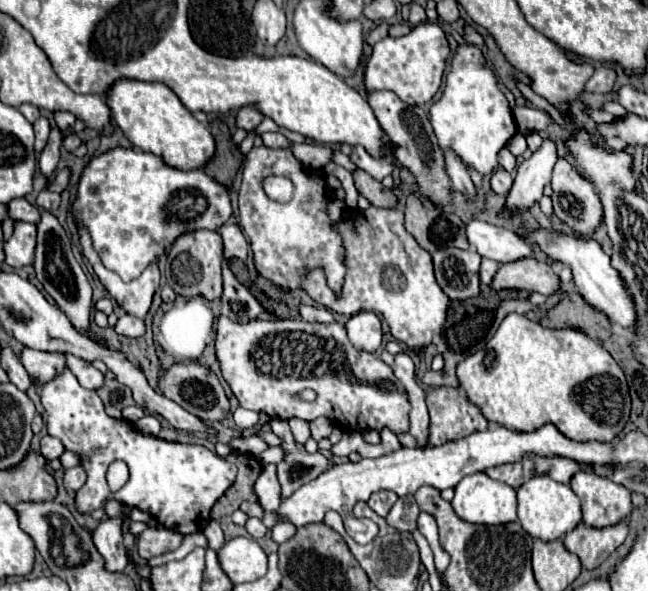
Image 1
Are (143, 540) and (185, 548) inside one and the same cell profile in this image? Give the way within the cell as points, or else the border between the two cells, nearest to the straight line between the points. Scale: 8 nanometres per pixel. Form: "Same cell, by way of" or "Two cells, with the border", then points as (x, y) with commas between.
Two cells, with the border (149, 561), (150, 559), (164, 555), (167, 552), (177, 550), (177, 548), (181, 546), (184, 536)

